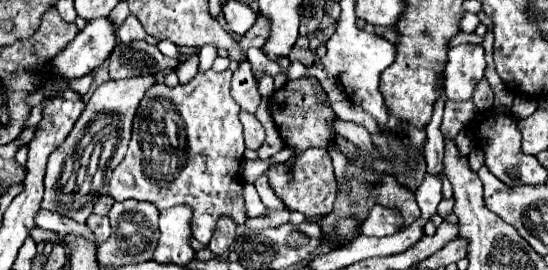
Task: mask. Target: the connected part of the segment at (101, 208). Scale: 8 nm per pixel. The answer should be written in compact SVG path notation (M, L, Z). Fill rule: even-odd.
M100 196L100 198L96 200L96 204L94 204L92 212L94 212L94 214L100 214L100 216L106 216L106 214L110 212L112 204L114 204L114 200L112 200L110 196Z

